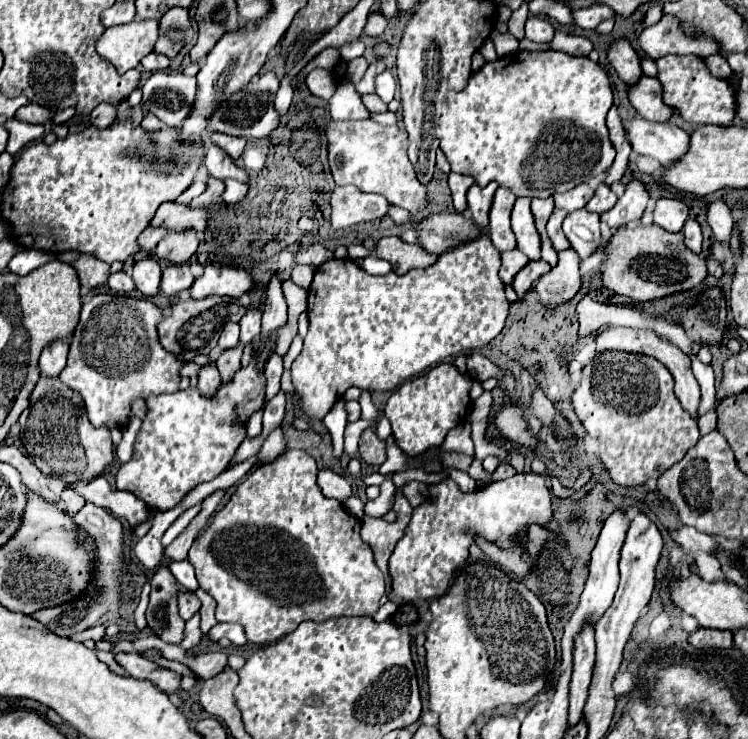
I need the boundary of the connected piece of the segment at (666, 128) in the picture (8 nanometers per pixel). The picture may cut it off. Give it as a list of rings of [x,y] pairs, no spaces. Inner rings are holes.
[[[642,117],[622,119],[626,139],[632,151],[640,155],[650,155],[662,165],[670,165],[688,149],[688,133],[672,123],[652,123]]]

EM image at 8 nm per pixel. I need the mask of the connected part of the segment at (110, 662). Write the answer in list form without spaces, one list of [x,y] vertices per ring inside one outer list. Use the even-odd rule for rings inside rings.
[[[99,651],[97,652],[97,657],[100,661],[105,663],[112,672],[118,675],[126,676],[125,670],[120,665],[118,665],[118,663],[116,663],[111,652]]]

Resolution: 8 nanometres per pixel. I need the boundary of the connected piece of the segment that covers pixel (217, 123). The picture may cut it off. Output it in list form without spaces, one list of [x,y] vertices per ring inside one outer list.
[[[268,71],[264,75],[260,75],[258,79],[250,81],[246,87],[242,87],[240,91],[232,93],[226,101],[222,101],[218,105],[218,109],[210,115],[208,121],[208,131],[216,131],[216,133],[224,133],[224,135],[232,135],[232,137],[252,137],[252,139],[268,139],[270,133],[280,125],[280,113],[274,109],[274,99],[276,99],[276,91],[280,87],[278,77]]]

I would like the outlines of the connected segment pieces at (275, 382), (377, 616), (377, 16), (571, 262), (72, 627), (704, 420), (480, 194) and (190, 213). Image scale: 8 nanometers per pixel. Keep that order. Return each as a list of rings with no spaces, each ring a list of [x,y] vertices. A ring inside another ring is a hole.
[[[272,355],[266,363],[266,401],[272,399],[278,391],[280,391],[280,377],[282,377],[282,357],[280,355]]]
[[[388,599],[384,605],[380,605],[380,609],[372,615],[372,619],[374,621],[386,621],[386,619],[390,619],[390,615],[396,611],[396,603],[392,601],[392,599]]]
[[[378,11],[378,13],[374,13],[374,15],[368,17],[368,23],[364,27],[364,33],[368,37],[380,37],[386,27],[388,27],[388,19]]]
[[[566,249],[558,253],[558,265],[550,273],[546,273],[536,285],[540,297],[538,301],[542,307],[546,309],[558,307],[570,301],[580,291],[582,279],[578,265],[580,265],[580,257],[576,255],[574,249]]]
[[[88,501],[74,515],[74,521],[76,521],[76,525],[80,525],[84,529],[84,533],[94,537],[94,541],[98,545],[98,551],[96,551],[98,565],[96,565],[92,585],[88,585],[88,593],[80,595],[80,599],[76,599],[68,605],[42,609],[42,611],[36,611],[36,615],[32,615],[36,621],[46,625],[52,633],[56,633],[60,637],[68,637],[70,633],[84,631],[84,629],[96,625],[96,621],[104,613],[120,607],[120,567],[122,567],[122,525],[120,525],[120,521],[114,519],[106,509],[96,507]]]
[[[710,411],[710,413],[702,415],[702,417],[698,419],[698,427],[700,427],[700,433],[710,433],[710,431],[714,431],[714,427],[716,427],[716,413]]]
[[[474,183],[468,189],[468,213],[470,213],[472,221],[476,225],[480,225],[482,229],[488,229],[488,223],[490,223],[488,213],[490,213],[496,189],[498,189],[496,183],[490,183],[486,187],[480,187],[480,185]]]
[[[162,203],[150,225],[160,225],[172,231],[180,229],[206,231],[208,215],[210,213],[206,209],[192,209],[190,205],[180,205],[180,203]]]

